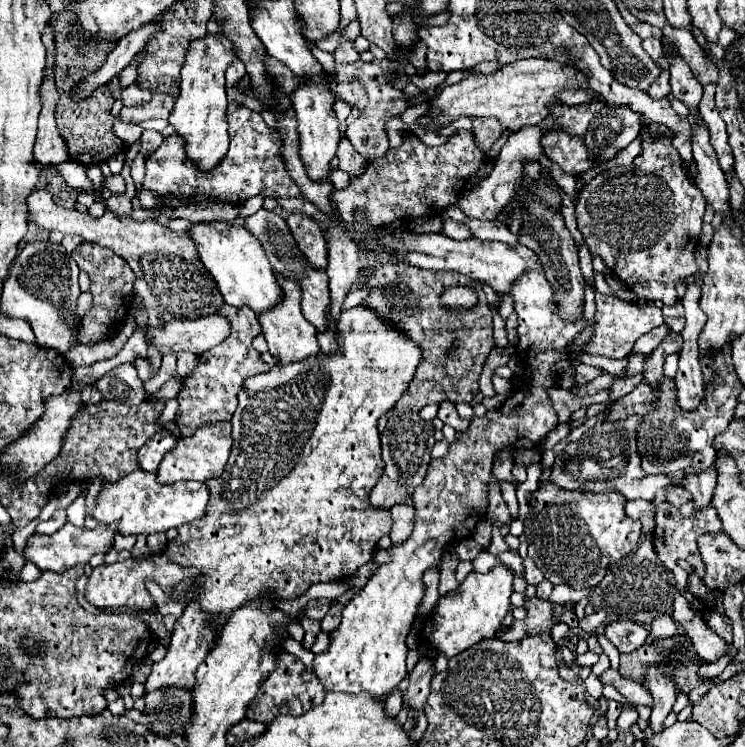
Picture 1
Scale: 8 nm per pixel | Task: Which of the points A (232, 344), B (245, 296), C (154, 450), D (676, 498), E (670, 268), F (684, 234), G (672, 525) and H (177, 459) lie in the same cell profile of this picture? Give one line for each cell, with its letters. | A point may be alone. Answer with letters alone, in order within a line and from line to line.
A
B
C
D
E F
G
H

